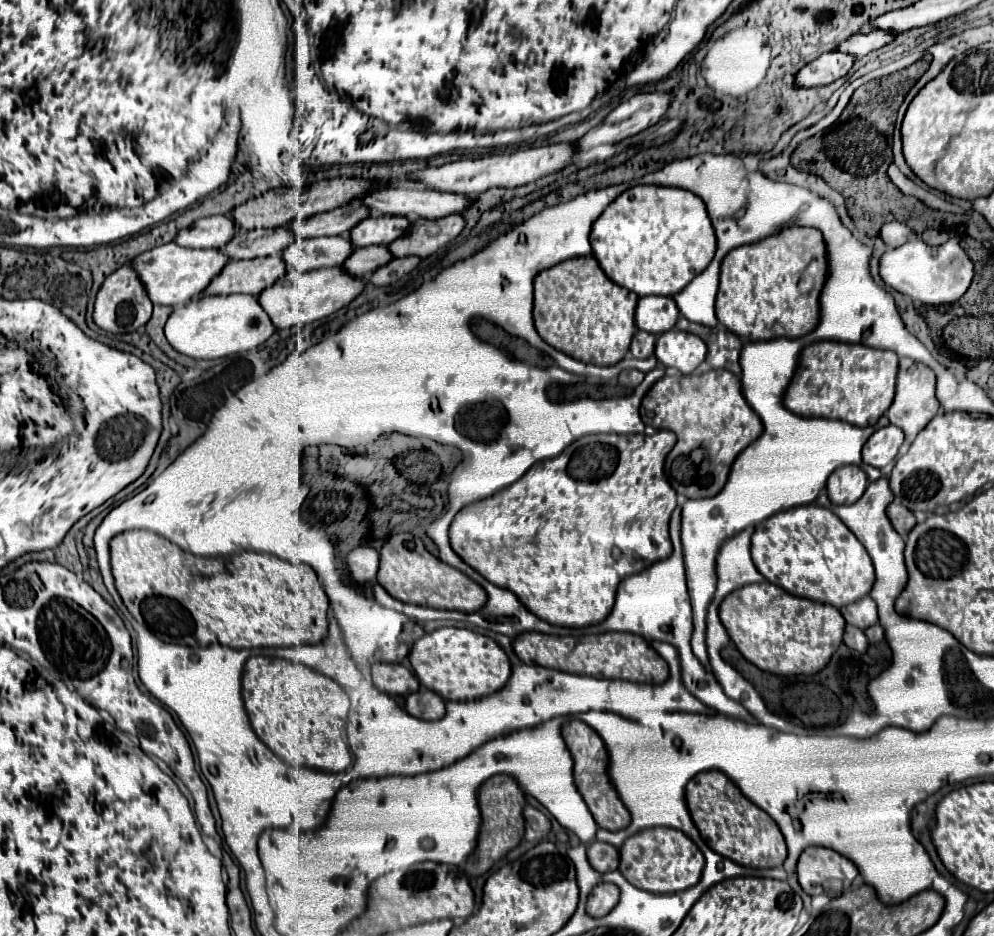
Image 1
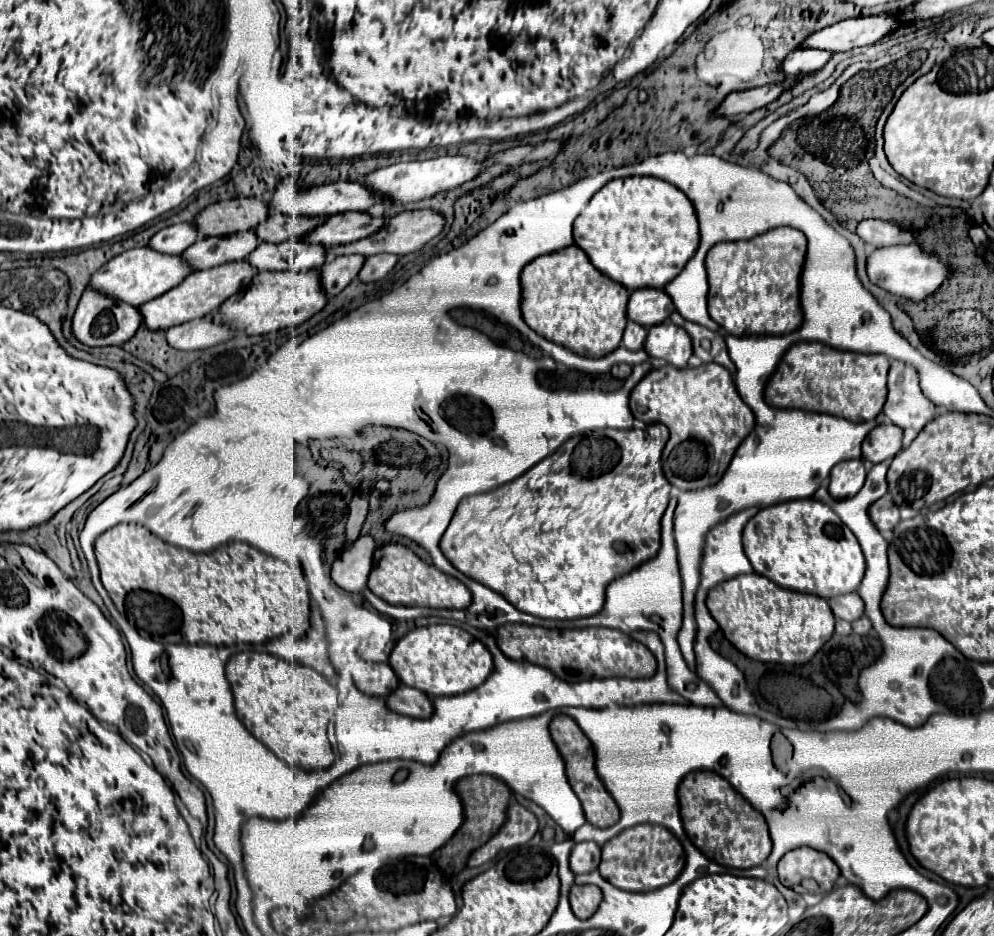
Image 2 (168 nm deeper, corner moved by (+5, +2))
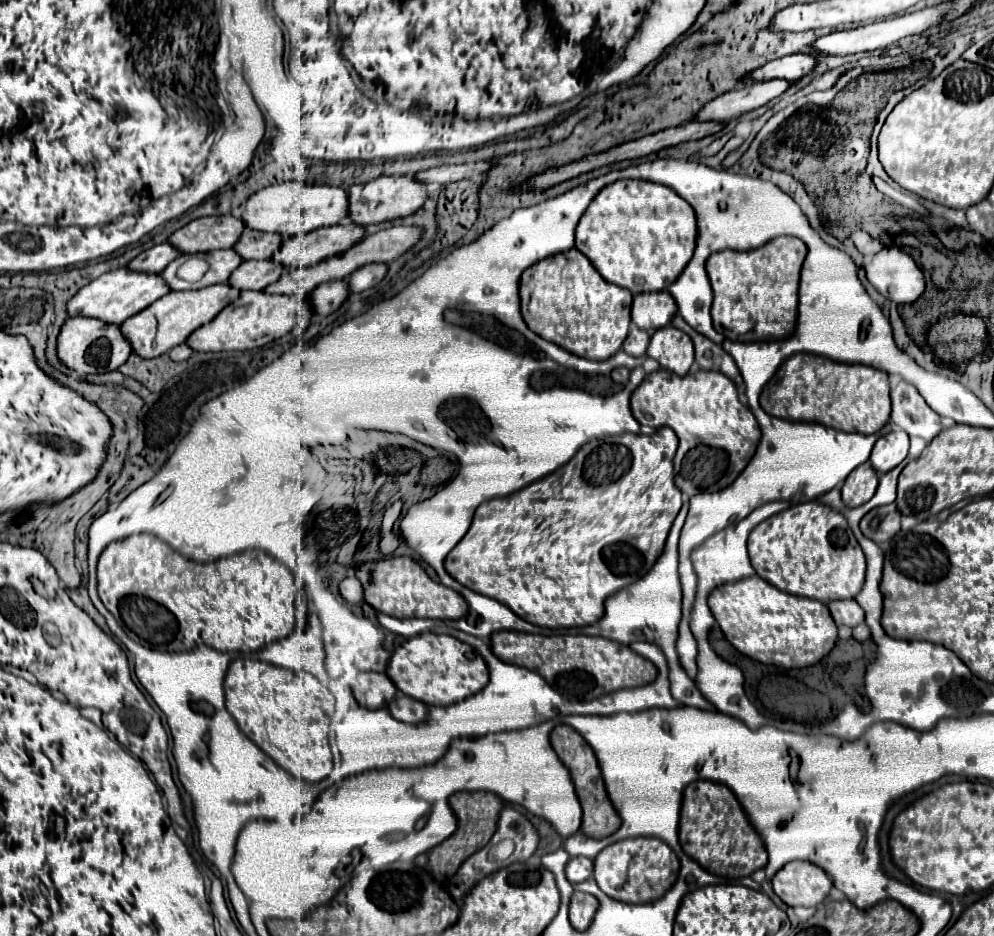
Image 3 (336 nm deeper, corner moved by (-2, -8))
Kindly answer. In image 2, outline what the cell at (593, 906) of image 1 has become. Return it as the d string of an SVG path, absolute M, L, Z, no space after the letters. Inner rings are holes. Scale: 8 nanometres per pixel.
M575 884L569 894L571 910L581 920L593 916L593 912L597 912L601 900L603 900L603 892L599 886L577 886Z

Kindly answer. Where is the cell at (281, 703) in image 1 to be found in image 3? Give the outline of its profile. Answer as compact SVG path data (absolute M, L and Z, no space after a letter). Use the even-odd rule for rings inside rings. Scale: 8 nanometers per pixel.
M232 660L224 678L226 708L246 734L264 754L280 768L300 780L320 782L332 770L328 746L328 728L334 714L334 696L312 674L284 670L260 660Z

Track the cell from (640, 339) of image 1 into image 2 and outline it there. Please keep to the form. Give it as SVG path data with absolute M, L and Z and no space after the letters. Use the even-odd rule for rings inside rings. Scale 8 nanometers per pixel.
M627 322L625 334L623 334L623 346L629 350L641 350L647 338L647 328L643 328L641 324L633 324Z

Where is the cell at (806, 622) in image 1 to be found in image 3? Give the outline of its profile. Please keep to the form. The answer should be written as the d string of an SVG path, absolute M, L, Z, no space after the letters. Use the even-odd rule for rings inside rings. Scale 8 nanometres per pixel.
M756 574L714 588L708 596L708 606L726 640L762 664L806 668L820 662L836 644L836 624L826 604L782 592Z

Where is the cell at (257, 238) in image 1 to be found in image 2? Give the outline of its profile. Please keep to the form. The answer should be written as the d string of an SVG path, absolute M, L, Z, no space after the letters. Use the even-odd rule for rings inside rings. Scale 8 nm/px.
M247 230L247 232L229 234L229 236L203 238L191 248L187 248L183 256L193 270L205 270L225 262L245 260L259 244L261 244L261 238L253 230Z

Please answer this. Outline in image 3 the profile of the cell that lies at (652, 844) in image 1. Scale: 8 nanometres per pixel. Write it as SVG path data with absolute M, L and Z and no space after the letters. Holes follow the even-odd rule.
M628 838L604 848L594 858L594 880L598 888L614 900L630 904L660 898L676 882L680 862L676 854L658 838Z

